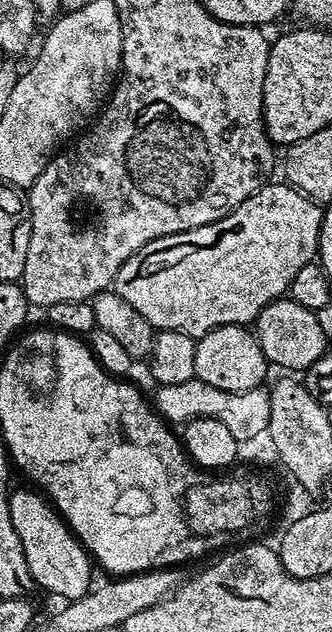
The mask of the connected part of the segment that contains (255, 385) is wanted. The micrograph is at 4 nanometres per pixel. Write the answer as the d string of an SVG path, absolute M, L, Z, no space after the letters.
M223 325L197 340L194 351L195 380L210 383L210 387L218 387L218 391L241 393L259 389L265 384L264 376L267 375L268 369L270 370L270 363L251 328Z

